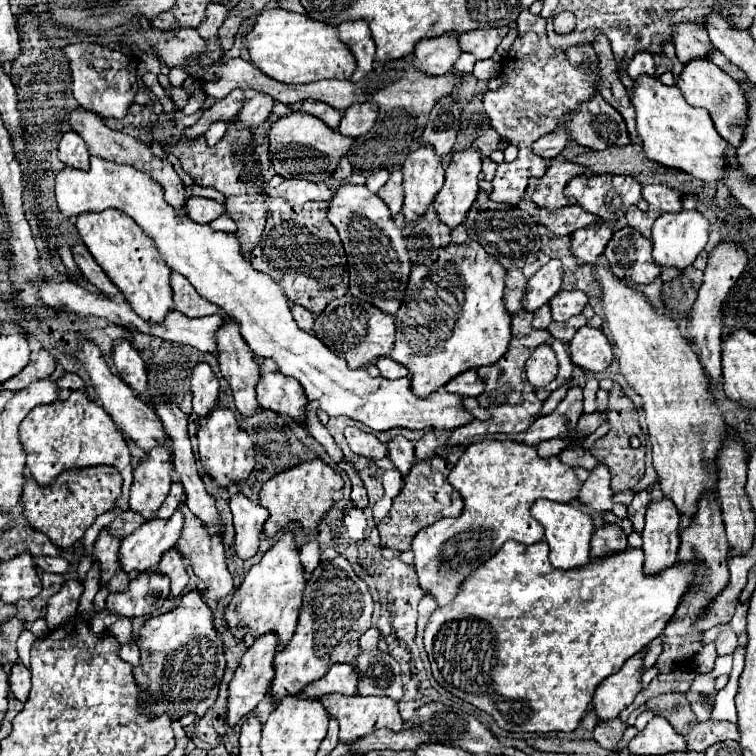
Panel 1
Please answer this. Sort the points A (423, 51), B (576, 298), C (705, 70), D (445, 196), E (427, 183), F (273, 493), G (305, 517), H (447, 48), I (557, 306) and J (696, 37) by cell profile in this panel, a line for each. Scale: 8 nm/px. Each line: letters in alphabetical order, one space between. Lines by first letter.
A H
B I
C
D
E
F G
J

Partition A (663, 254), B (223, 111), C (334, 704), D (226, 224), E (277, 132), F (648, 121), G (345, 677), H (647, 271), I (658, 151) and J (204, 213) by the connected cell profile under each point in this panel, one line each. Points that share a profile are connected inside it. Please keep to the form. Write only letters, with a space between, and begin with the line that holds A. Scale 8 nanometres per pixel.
A
B
C
D
E
F I
G
H
J

